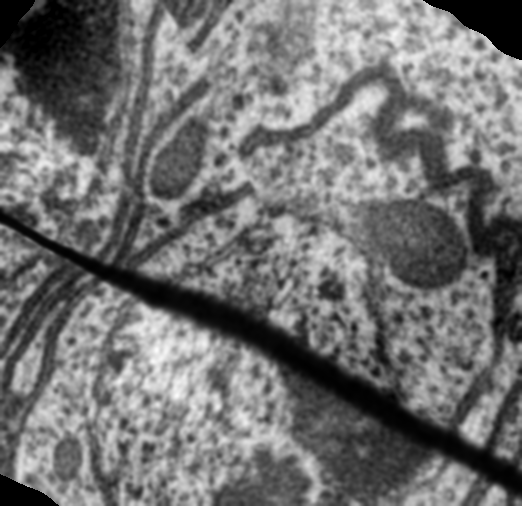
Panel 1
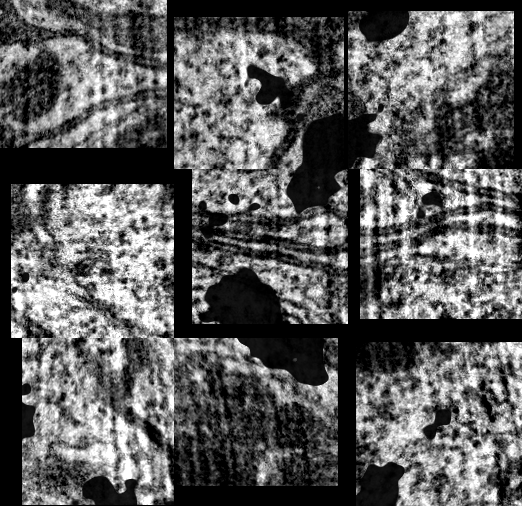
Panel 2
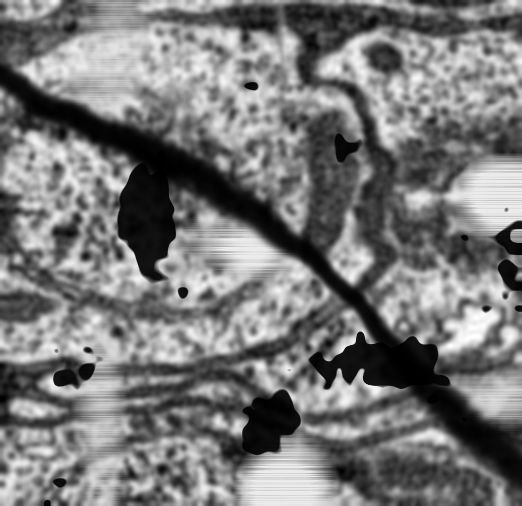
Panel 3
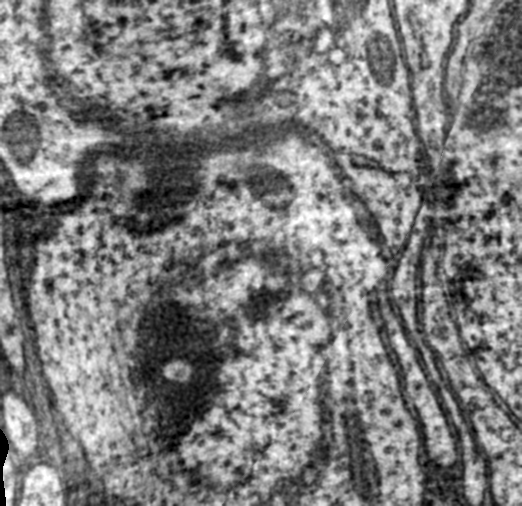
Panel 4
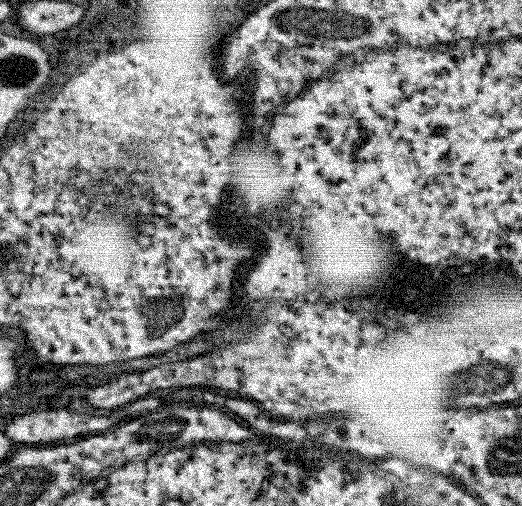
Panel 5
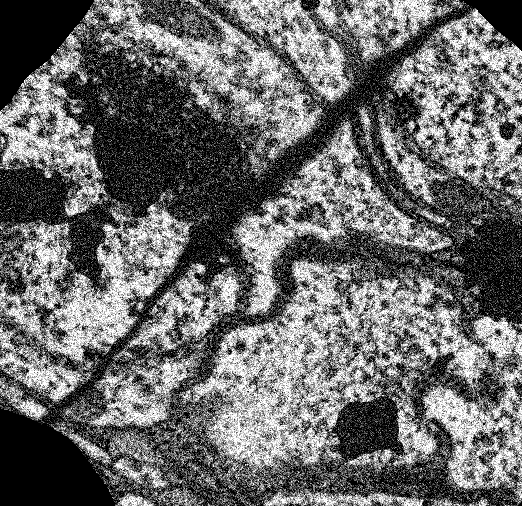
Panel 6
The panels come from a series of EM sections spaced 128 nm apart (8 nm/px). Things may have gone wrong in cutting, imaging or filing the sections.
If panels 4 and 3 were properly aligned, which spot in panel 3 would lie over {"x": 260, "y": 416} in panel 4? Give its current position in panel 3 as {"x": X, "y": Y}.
{"x": 98, "y": 197}

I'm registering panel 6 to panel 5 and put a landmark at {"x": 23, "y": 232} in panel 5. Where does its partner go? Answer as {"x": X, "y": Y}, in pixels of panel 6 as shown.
{"x": 412, "y": 412}

